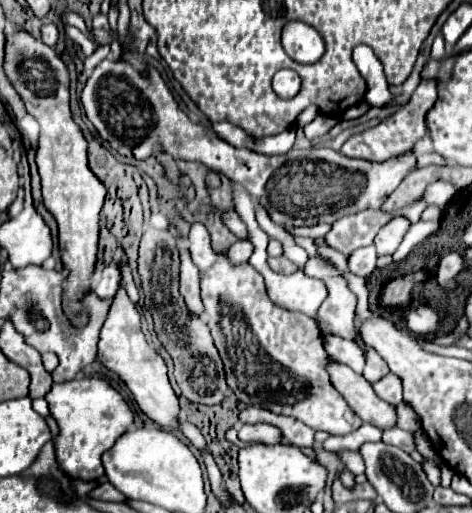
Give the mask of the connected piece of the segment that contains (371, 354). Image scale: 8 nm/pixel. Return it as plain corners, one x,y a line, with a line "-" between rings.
361,340
361,346
365,350
365,370
363,370
363,378
373,384
379,378
383,378
385,374
389,374
389,370
387,370
387,364
377,356
377,352
371,346
367,346
363,340

